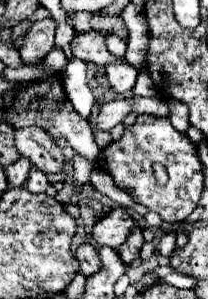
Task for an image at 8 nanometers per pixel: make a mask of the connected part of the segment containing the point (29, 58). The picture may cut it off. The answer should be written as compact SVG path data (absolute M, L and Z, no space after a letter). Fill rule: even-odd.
M52 17L36 21L24 37L24 47L20 49L22 61L26 65L32 65L34 61L48 55L48 51L54 47L54 33L56 33L56 21Z

